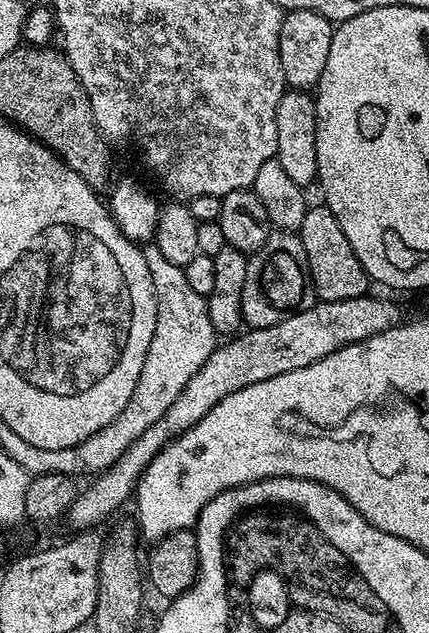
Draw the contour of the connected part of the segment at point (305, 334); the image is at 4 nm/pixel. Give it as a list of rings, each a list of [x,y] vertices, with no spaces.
[[[363,296],[352,300],[332,300],[331,302],[315,301],[313,306],[299,308],[268,328],[256,328],[255,330],[246,328],[237,336],[223,341],[226,342],[223,346],[222,343],[215,345],[212,356],[208,356],[208,360],[204,360],[200,372],[196,372],[196,376],[192,376],[192,380],[188,380],[188,384],[184,384],[184,392],[180,392],[180,396],[176,396],[176,400],[172,400],[172,408],[168,408],[160,416],[160,420],[156,420],[146,432],[141,433],[136,442],[120,456],[120,460],[116,460],[116,464],[112,464],[112,468],[108,468],[102,474],[97,475],[89,483],[91,486],[87,490],[85,487],[74,499],[68,515],[68,522],[75,526],[73,529],[81,532],[98,528],[101,527],[100,524],[105,518],[111,517],[110,519],[113,519],[115,517],[113,514],[129,498],[131,501],[139,479],[145,474],[148,464],[152,464],[155,456],[171,440],[199,422],[216,404],[220,404],[220,400],[224,400],[224,396],[230,396],[232,392],[238,392],[240,388],[248,388],[248,384],[258,384],[260,380],[272,380],[272,376],[284,376],[284,372],[296,372],[296,368],[308,368],[308,364],[316,364],[316,360],[324,360],[324,356],[332,356],[332,352],[336,352],[340,348],[368,340],[403,321],[404,315],[396,303],[389,302],[386,298],[370,297]]]

